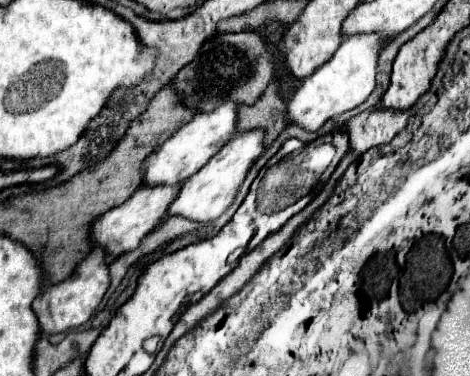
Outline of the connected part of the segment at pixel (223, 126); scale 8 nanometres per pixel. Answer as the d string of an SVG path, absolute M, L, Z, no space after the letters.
M228 100L212 112L196 114L188 124L184 124L178 132L174 132L144 162L144 186L176 184L176 182L182 182L182 180L188 180L190 176L194 176L236 134L238 108L240 108L240 104L236 104L236 100Z

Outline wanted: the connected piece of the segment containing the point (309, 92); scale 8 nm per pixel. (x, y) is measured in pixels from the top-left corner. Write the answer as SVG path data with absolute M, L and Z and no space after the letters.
M356 34L346 36L334 56L322 64L312 76L304 80L304 84L296 90L292 100L288 102L288 118L290 122L302 126L304 130L318 130L328 118L340 116L348 110L360 106L376 88L376 66L382 48L388 46L392 38L380 34Z

